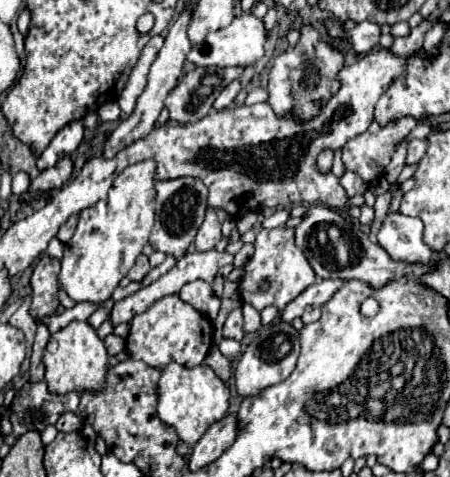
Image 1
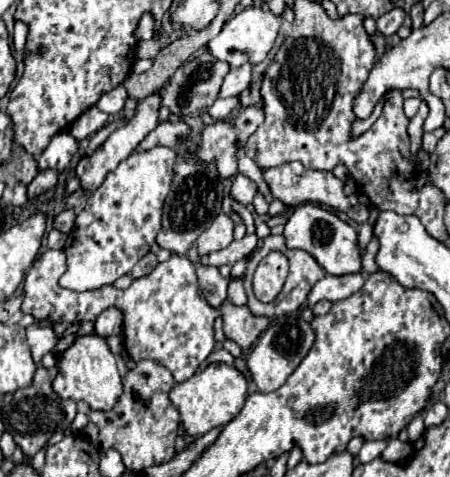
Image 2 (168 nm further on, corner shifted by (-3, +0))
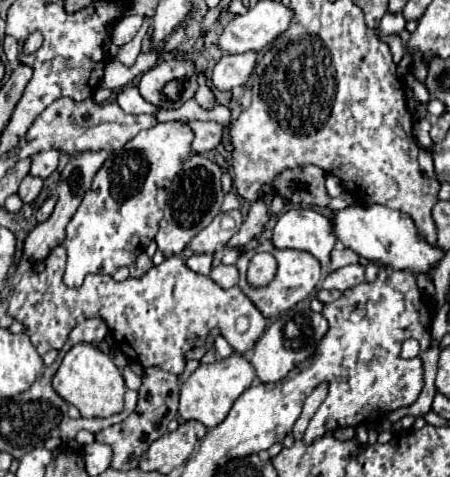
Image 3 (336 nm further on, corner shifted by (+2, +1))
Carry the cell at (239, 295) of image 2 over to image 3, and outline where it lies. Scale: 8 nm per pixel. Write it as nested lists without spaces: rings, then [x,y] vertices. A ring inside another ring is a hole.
[[[219,265],[211,271],[211,279],[221,287],[221,289],[231,289],[233,285],[237,285],[237,267],[235,265]]]

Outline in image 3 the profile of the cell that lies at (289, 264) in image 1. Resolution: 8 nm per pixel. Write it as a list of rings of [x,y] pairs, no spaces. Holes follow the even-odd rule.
[[[263,241],[259,243],[259,247],[247,251],[245,255],[241,255],[235,263],[235,267],[239,269],[239,287],[243,289],[243,293],[253,301],[253,305],[263,313],[263,317],[275,317],[283,311],[289,311],[293,305],[297,305],[299,301],[303,301],[319,283],[321,279],[321,267],[319,267],[319,261],[311,255],[311,253],[305,253],[305,251],[297,251],[297,249],[275,249],[273,247],[273,241]],[[257,251],[269,251],[275,259],[277,259],[277,275],[275,279],[263,287],[263,289],[253,289],[247,285],[245,281],[245,273],[247,273],[247,265],[251,261],[251,257],[257,253]]]

